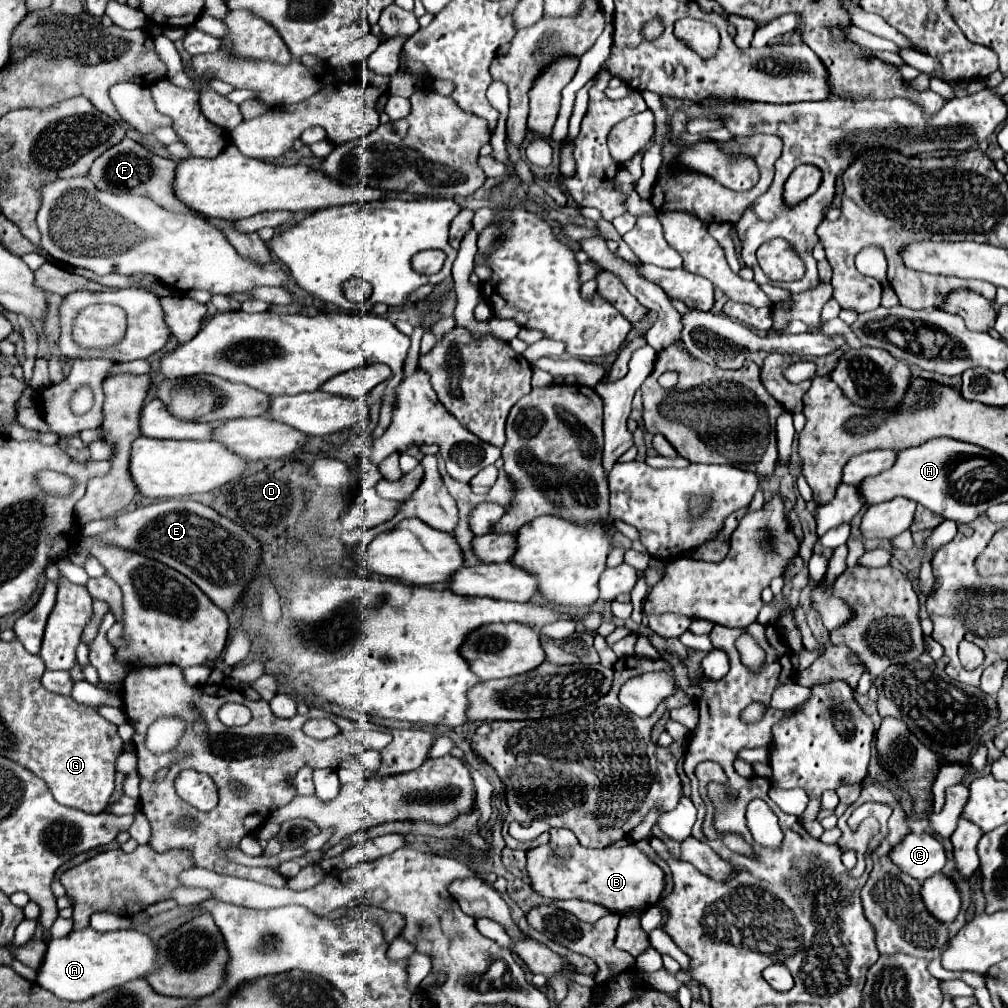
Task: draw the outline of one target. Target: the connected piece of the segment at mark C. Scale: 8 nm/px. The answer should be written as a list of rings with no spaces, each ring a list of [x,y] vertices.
[[[907,834],[897,846],[891,848],[889,860],[915,880],[923,882],[929,876],[937,874],[945,866],[945,850],[933,834]]]

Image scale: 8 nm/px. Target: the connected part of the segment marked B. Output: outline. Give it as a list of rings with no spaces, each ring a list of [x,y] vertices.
[[[551,828],[547,844],[527,850],[527,876],[533,892],[551,900],[587,900],[617,914],[627,910],[645,912],[661,900],[665,890],[665,872],[639,848],[627,844],[623,848],[607,846],[593,850],[577,844],[573,832],[565,828]]]

